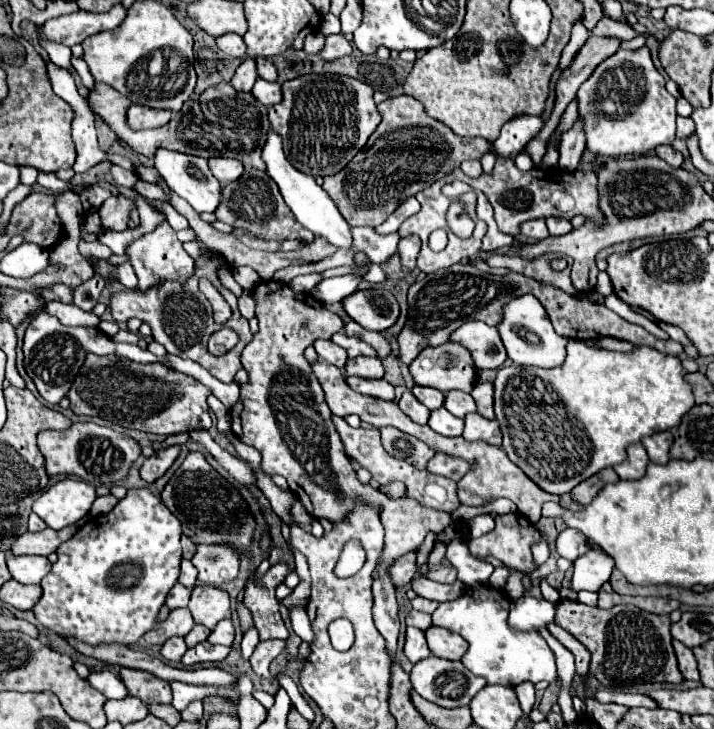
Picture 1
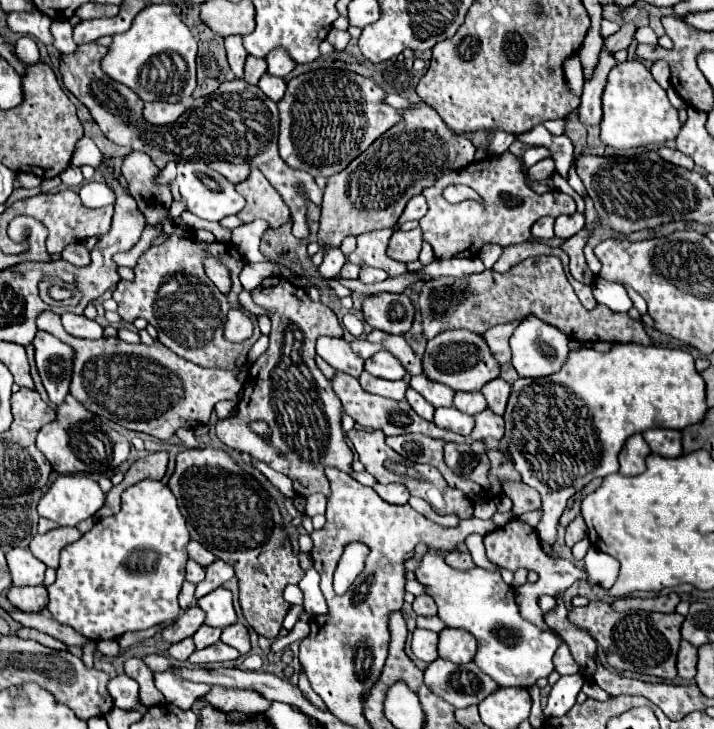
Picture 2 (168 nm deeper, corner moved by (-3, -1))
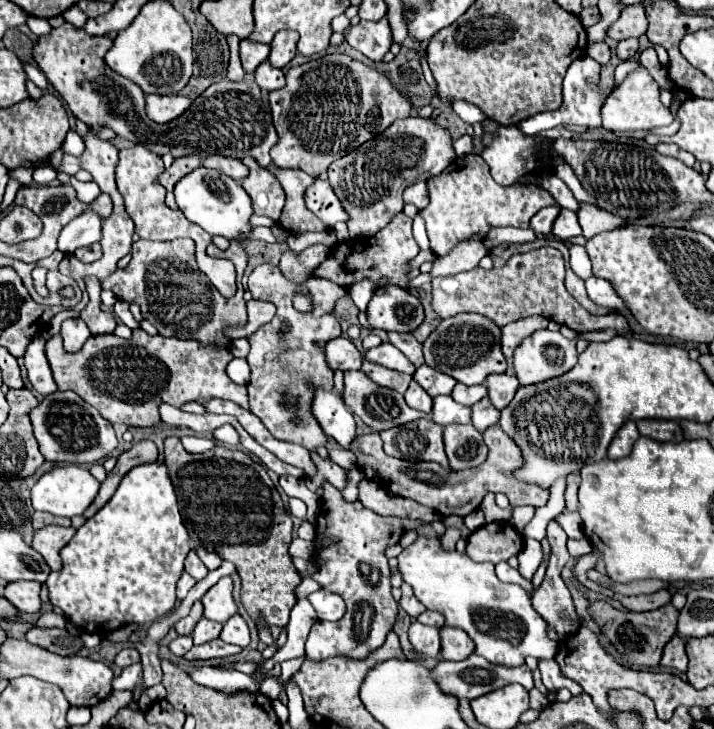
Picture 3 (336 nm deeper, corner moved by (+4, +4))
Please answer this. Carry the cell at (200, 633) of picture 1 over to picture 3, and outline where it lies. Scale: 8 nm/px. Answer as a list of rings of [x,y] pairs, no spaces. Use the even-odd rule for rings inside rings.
[[[201,617],[199,623],[195,625],[191,637],[193,637],[193,643],[195,643],[195,645],[201,645],[201,643],[207,643],[207,641],[217,639],[219,633],[221,633],[221,625],[219,625],[219,623]]]

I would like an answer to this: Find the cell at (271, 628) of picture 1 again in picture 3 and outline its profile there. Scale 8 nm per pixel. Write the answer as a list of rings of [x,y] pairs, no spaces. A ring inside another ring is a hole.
[[[179,437],[165,439],[165,465],[169,469],[171,483],[179,497],[179,511],[193,545],[205,547],[207,551],[217,553],[221,559],[231,561],[237,567],[237,573],[241,577],[241,603],[245,605],[245,611],[255,623],[263,621],[267,627],[287,625],[289,613],[297,603],[295,587],[299,585],[301,577],[297,575],[291,563],[291,555],[287,551],[291,543],[293,523],[287,509],[283,507],[275,483],[265,471],[265,465],[261,465],[251,455],[239,449],[227,449],[223,445],[193,455],[183,449]]]

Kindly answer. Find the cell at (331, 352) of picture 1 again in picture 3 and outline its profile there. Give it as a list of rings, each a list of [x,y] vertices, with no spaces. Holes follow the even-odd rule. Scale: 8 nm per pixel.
[[[335,337],[327,341],[327,345],[323,345],[323,353],[331,369],[341,369],[341,371],[361,369],[363,355],[353,345],[353,341],[347,337]]]

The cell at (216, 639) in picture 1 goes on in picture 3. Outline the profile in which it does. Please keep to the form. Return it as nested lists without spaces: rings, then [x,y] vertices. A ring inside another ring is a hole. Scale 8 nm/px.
[[[233,615],[221,629],[219,635],[225,643],[235,643],[239,647],[247,647],[249,645],[249,629],[247,623],[243,621],[241,615]]]

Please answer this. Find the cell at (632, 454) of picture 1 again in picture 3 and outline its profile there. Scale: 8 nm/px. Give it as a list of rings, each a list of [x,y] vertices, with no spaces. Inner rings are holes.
[[[627,421],[627,423],[617,431],[617,435],[613,437],[613,441],[611,441],[611,445],[609,445],[607,457],[609,457],[609,459],[629,457],[631,451],[633,451],[635,441],[637,441],[639,437],[641,437],[641,435],[639,435],[635,423],[633,423],[633,421]]]

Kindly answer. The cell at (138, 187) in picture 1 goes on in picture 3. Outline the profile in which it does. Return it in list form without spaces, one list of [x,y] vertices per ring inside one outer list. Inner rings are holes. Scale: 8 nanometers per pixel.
[[[256,226],[250,233],[250,237],[252,239],[265,241],[267,243],[277,243],[278,241],[275,239],[271,230],[267,227]]]

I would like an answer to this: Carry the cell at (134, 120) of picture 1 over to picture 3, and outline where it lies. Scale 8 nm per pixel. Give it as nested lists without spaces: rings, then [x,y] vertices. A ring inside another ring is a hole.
[[[147,95],[145,97],[145,111],[147,117],[155,123],[169,123],[171,119],[179,117],[191,101],[181,95]]]

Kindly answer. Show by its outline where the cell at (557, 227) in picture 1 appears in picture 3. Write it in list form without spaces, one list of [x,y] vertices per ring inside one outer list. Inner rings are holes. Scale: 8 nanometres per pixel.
[[[561,209],[561,213],[557,215],[557,219],[553,223],[553,235],[561,237],[561,239],[571,239],[575,235],[581,235],[577,213],[569,211],[569,209]]]

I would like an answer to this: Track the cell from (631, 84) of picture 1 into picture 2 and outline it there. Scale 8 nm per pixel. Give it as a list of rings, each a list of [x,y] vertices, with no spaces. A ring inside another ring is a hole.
[[[638,60],[618,64],[608,76],[608,84],[602,98],[604,118],[600,140],[614,148],[636,148],[646,144],[670,144],[678,130],[678,110],[668,102],[666,90],[652,78],[650,70]]]

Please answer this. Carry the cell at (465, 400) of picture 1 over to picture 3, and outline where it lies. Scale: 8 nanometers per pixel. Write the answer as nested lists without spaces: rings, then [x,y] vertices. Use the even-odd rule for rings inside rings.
[[[457,383],[455,389],[453,389],[453,393],[451,393],[451,397],[453,397],[457,403],[467,405],[467,407],[471,407],[471,405],[477,403],[477,401],[481,401],[485,395],[487,395],[487,387],[485,387],[483,383],[481,383],[481,385],[473,385],[473,387],[467,387],[467,385],[463,385],[463,383]]]

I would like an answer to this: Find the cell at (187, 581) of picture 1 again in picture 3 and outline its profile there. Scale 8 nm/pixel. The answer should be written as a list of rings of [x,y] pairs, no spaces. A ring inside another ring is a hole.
[[[191,551],[189,555],[187,555],[187,559],[185,559],[185,571],[193,577],[193,579],[203,579],[205,575],[207,575],[207,567],[201,563],[201,559],[195,555],[195,551]]]

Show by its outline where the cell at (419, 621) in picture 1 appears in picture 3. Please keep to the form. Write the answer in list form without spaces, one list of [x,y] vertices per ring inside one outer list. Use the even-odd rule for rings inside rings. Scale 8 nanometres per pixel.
[[[423,611],[419,617],[417,617],[419,623],[423,625],[431,625],[431,627],[443,627],[445,625],[445,619],[441,613],[435,613],[435,611]]]

